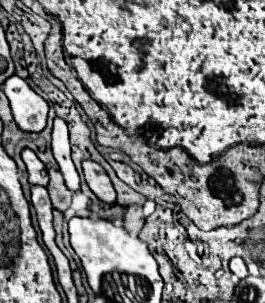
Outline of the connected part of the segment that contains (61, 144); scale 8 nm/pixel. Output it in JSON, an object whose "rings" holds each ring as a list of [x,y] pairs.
{"rings":[[[55,118],[53,122],[53,156],[61,168],[61,174],[65,178],[65,184],[69,190],[79,190],[79,174],[75,170],[75,164],[71,160],[71,148],[69,148],[69,132],[63,118]]]}

